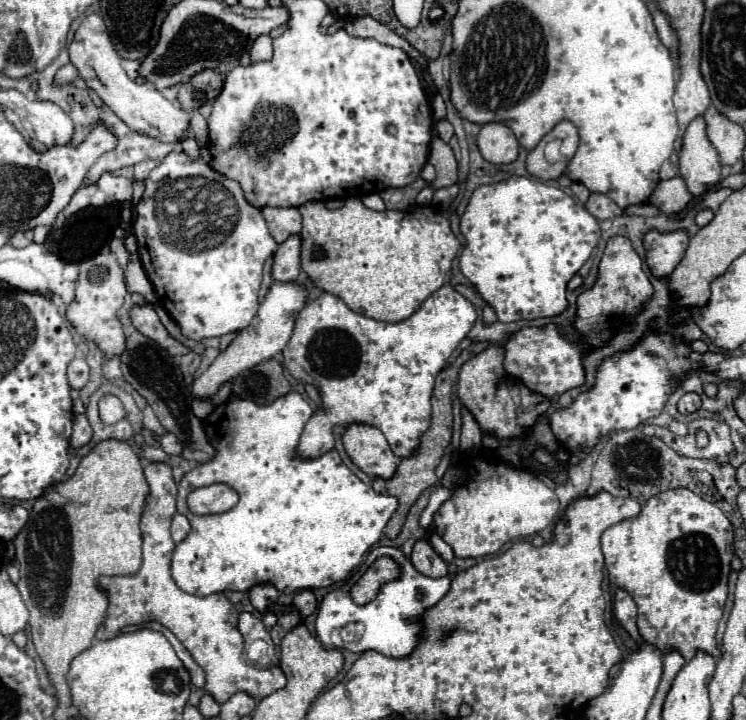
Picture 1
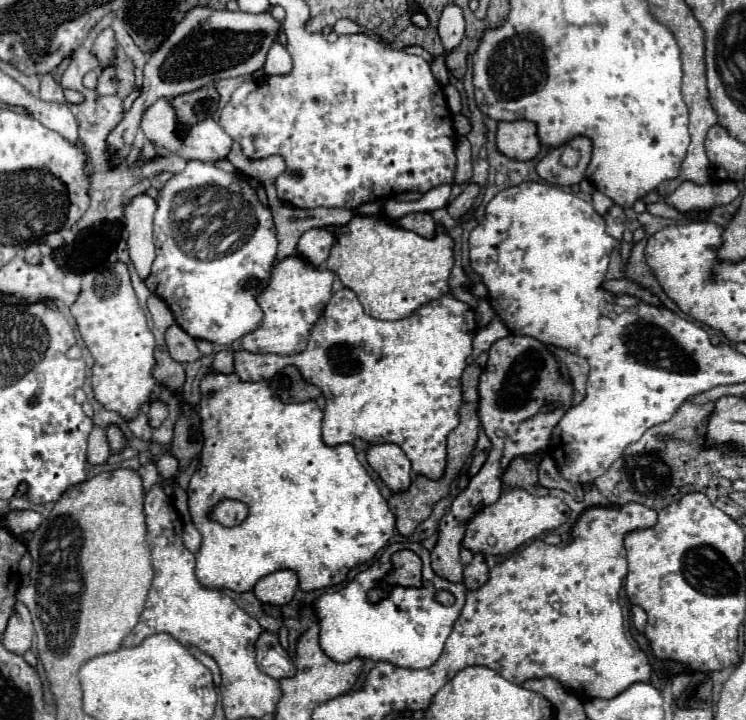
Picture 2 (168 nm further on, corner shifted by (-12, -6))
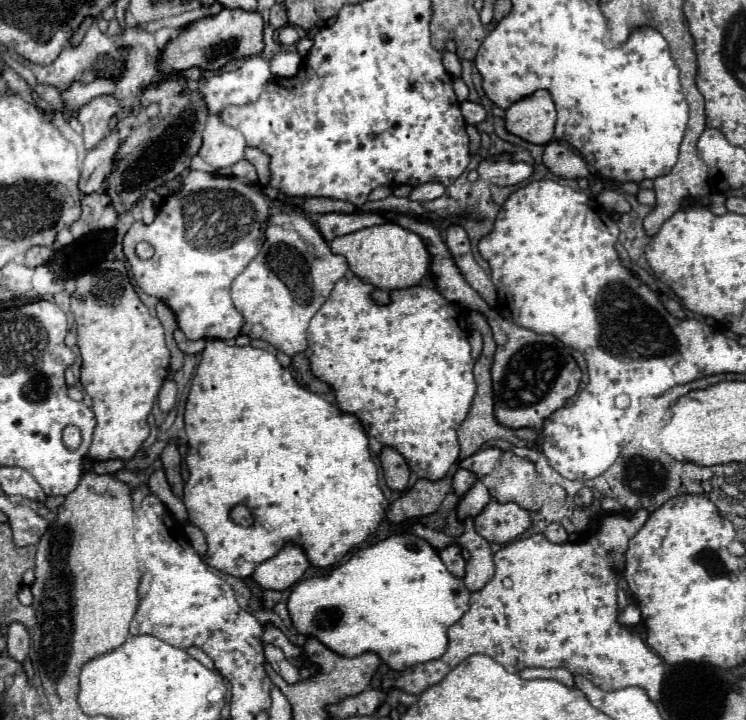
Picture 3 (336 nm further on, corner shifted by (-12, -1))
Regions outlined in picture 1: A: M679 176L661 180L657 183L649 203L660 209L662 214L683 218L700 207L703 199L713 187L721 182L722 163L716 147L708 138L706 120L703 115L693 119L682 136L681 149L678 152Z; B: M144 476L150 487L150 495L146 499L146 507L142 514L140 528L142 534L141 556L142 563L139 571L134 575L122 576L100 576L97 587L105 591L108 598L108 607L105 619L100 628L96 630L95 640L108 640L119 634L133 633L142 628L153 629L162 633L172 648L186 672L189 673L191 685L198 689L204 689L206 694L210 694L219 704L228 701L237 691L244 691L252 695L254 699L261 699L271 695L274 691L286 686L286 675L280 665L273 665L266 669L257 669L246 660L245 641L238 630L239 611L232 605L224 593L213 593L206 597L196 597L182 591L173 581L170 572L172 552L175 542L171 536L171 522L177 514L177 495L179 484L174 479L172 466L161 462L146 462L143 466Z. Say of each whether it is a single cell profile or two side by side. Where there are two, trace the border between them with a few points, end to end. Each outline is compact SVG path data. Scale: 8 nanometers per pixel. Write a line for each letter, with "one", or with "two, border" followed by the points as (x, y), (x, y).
A: two, border (679, 175), (685, 183), (690, 199), (681, 210), (673, 215)
B: two, border (120, 633), (130, 623), (150, 620), (161, 623), (203, 670), (204, 688)

